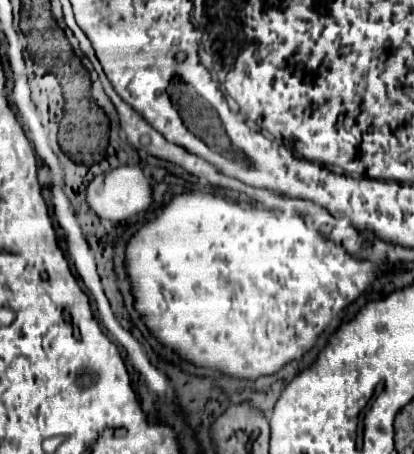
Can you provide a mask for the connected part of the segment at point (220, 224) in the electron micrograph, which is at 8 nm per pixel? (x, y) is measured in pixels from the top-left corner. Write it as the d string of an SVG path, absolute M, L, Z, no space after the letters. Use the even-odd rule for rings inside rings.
M186 191L182 195L174 195L172 201L162 209L160 217L148 221L138 229L126 243L124 251L124 269L130 279L132 287L132 297L134 297L134 307L140 313L146 329L164 345L170 347L174 355L180 359L196 365L196 367L208 367L218 373L224 373L234 379L258 379L258 377L268 377L276 375L284 365L292 363L294 359L306 355L314 343L316 337L328 327L330 321L334 321L352 301L356 301L378 277L376 267L380 263L372 263L366 259L356 259L350 255L342 245L332 243L328 237L324 237L316 227L308 225L304 217L296 211L278 211L278 209L266 209L266 207L240 207L236 203L226 201L220 195L210 195L210 193L192 193Z

